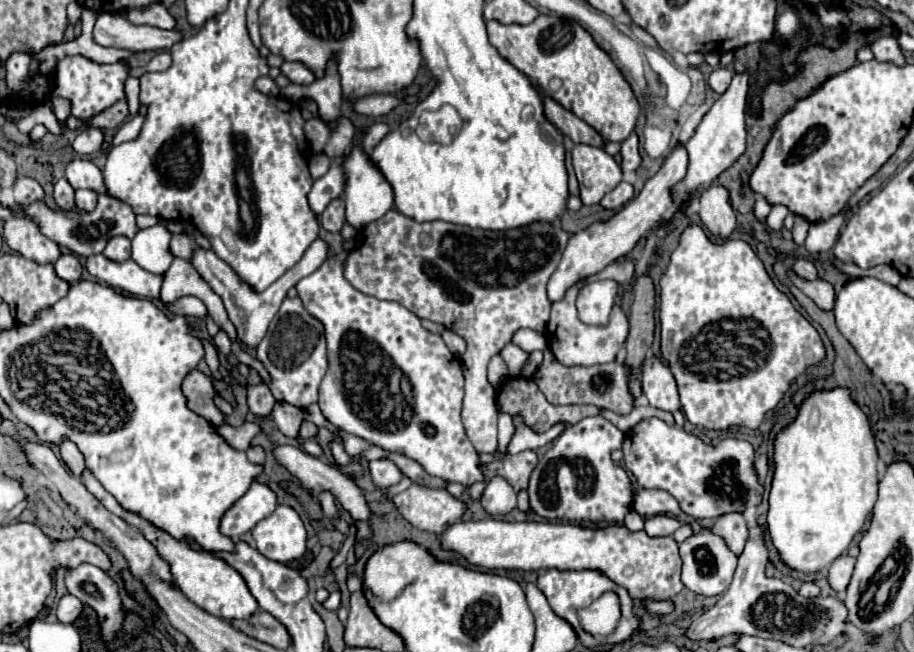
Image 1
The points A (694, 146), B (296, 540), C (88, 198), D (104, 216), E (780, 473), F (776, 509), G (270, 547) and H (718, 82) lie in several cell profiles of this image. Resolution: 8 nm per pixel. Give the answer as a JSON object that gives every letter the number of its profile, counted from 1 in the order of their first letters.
{"A":1,"B":2,"C":3,"D":4,"E":5,"F":5,"G":2,"H":6}

